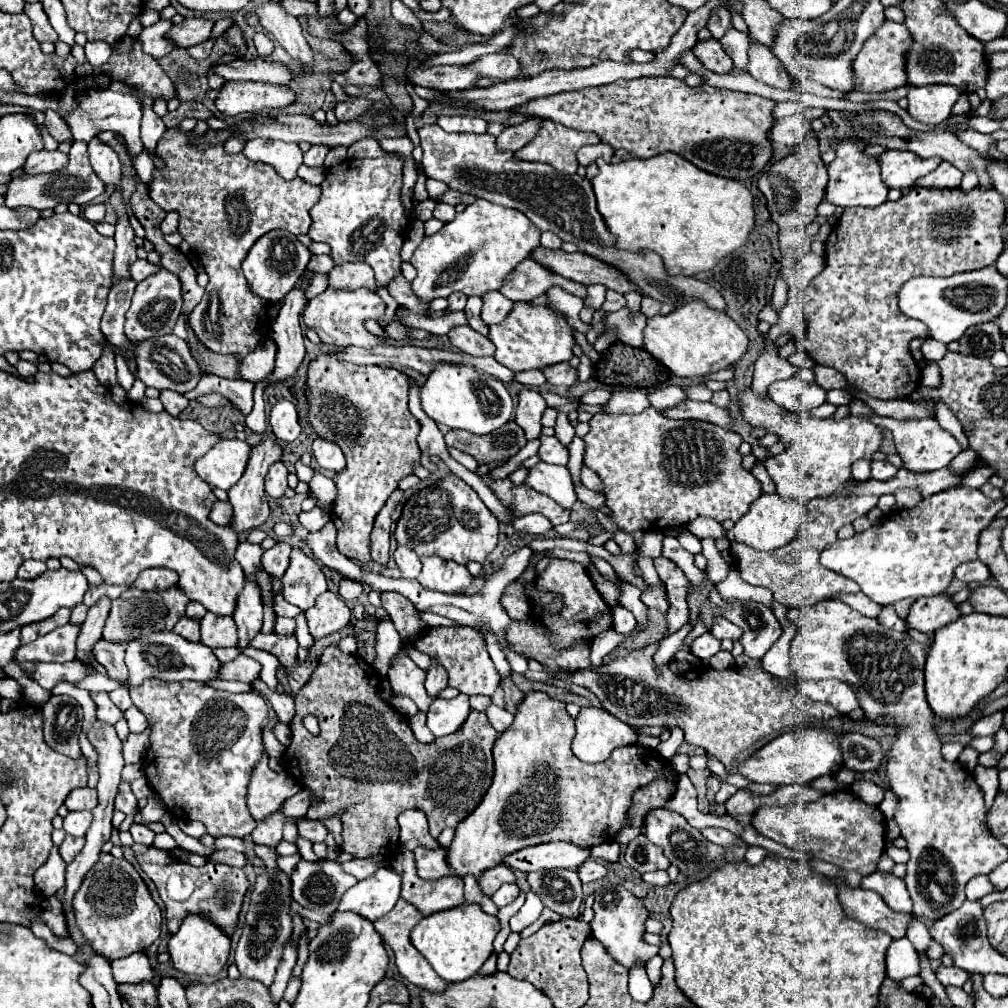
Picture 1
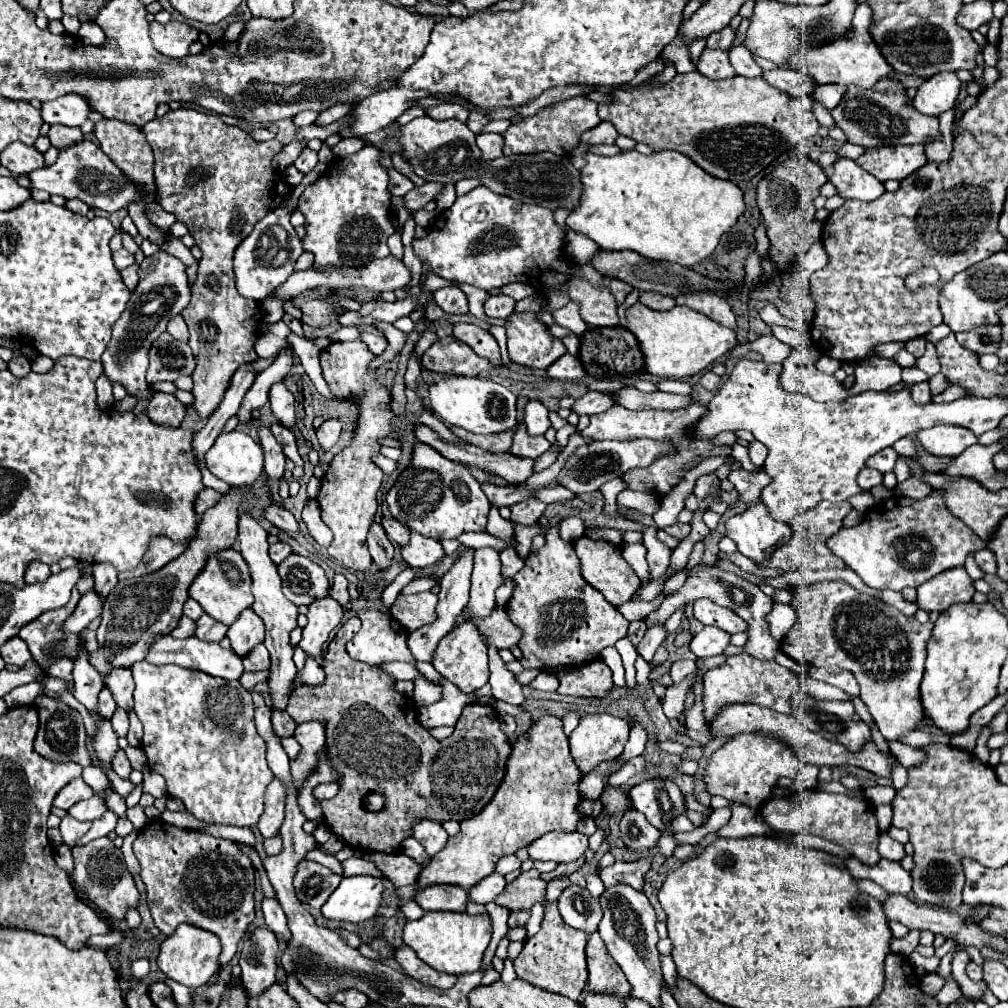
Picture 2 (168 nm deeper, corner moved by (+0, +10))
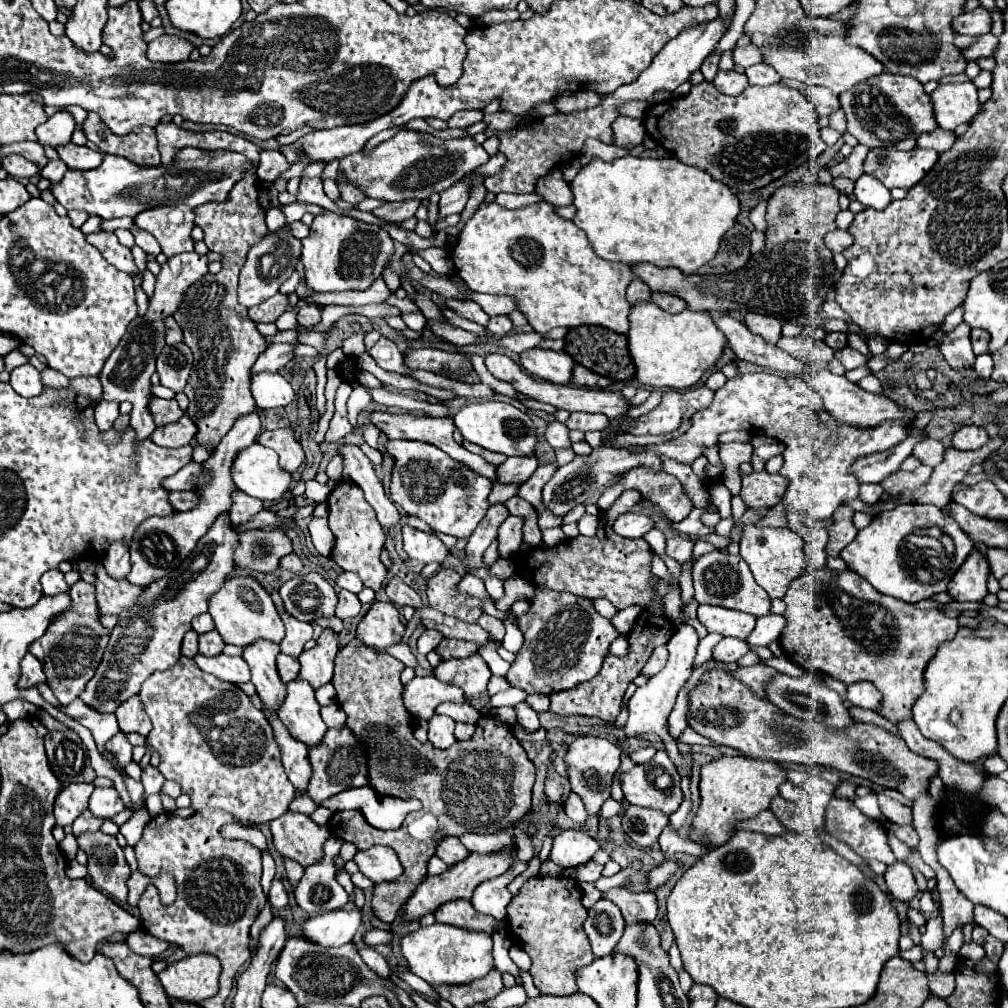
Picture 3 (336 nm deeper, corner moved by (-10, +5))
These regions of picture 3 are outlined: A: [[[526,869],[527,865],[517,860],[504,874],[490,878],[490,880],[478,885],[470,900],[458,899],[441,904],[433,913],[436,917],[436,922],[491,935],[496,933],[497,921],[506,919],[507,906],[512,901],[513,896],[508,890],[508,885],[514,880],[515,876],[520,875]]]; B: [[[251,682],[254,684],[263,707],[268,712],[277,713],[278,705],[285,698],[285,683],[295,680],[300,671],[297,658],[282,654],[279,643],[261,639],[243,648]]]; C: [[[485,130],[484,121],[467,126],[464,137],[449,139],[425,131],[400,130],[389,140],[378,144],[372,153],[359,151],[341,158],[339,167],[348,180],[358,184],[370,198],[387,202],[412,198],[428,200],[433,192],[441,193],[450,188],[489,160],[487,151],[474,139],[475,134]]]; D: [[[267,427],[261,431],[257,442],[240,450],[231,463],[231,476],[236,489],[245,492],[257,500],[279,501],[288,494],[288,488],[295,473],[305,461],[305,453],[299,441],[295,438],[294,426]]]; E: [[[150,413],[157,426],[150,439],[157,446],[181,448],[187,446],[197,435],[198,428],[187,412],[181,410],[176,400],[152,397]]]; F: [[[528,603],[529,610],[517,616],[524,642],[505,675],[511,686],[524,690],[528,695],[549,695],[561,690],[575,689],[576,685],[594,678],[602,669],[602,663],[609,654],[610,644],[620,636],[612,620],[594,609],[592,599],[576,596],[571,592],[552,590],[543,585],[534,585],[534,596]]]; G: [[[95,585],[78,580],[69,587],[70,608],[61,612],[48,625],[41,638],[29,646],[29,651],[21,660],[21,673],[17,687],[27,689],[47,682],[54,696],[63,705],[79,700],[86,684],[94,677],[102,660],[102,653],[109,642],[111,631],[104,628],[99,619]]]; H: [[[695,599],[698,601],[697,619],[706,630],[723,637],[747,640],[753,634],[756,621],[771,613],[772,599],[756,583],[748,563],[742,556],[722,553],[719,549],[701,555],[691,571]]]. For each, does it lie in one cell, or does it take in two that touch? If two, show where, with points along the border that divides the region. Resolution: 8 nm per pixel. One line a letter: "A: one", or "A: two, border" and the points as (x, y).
A: two, border (470, 900), (470, 904), (478, 912), (485, 913), (497, 920)
B: two, border (281, 653), (275, 658), (275, 666), (277, 674), (285, 682)
C: one
D: two, border (257, 442), (270, 447), (278, 457), (278, 465), (291, 475)
E: two, border (185, 413), (175, 421), (157, 426)
F: one
G: two, border (29, 650), (40, 663), (45, 681)
H: two, border (699, 605), (707, 603), (739, 609), (750, 613), (756, 619)

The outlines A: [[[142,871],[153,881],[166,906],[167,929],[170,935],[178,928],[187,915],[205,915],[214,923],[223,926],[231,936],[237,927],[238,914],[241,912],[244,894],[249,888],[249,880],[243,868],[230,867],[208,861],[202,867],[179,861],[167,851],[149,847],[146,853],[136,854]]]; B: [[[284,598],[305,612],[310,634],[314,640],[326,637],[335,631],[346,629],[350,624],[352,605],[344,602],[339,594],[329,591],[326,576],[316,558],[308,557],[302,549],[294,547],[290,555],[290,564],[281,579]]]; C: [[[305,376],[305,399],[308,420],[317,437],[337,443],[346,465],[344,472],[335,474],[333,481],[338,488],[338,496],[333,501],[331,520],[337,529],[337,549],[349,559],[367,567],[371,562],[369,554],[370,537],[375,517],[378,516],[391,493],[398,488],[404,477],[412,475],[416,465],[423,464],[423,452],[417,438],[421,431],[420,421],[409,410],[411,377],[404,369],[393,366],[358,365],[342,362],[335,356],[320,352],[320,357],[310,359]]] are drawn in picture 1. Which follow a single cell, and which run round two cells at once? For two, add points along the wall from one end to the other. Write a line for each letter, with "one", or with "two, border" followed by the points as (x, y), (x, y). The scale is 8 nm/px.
A: one
B: two, border (327, 590), (322, 592), (312, 605), (304, 611)
C: one

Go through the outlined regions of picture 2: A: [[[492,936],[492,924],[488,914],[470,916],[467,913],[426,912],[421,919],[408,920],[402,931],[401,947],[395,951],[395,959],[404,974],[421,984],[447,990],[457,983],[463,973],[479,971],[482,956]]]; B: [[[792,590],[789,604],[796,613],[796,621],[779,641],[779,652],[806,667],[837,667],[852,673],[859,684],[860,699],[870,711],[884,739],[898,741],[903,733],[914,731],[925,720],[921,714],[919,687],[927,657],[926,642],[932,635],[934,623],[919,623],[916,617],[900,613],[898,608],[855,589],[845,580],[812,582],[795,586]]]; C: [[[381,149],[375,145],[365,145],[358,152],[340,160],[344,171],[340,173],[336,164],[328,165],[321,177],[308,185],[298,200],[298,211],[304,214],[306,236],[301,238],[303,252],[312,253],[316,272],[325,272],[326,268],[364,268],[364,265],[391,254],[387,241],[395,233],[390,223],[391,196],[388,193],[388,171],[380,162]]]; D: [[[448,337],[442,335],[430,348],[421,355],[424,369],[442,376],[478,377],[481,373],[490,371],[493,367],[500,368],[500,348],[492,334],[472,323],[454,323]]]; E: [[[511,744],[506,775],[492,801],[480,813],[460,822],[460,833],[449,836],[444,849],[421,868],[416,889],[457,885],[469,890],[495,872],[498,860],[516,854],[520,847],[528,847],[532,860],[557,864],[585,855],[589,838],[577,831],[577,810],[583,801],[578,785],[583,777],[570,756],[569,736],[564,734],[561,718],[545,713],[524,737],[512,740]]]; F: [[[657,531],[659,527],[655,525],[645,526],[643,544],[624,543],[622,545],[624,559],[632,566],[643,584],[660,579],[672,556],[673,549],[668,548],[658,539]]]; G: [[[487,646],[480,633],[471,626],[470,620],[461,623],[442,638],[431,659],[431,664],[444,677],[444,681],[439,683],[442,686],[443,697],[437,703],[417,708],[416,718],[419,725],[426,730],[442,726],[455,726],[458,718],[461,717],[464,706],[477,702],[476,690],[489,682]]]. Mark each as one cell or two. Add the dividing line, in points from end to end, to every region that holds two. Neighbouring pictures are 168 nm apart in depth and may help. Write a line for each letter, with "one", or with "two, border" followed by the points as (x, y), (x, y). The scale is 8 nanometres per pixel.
A: two, border (403, 944), (431, 968), (457, 976)
B: one
C: one
D: two, border (450, 334), (462, 340), (478, 356), (482, 356), (494, 366)
E: two, border (576, 831), (546, 832), (527, 846)
F: two, border (643, 544), (646, 562), (651, 579)
G: two, border (444, 679), (449, 680), (473, 701)

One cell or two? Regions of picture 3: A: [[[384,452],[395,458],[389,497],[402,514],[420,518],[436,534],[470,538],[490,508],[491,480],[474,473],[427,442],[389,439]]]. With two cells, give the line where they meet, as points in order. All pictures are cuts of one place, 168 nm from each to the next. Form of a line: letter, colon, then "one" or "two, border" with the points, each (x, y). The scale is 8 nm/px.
A: one

